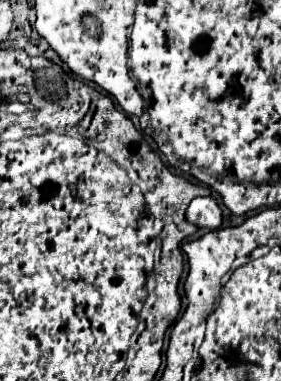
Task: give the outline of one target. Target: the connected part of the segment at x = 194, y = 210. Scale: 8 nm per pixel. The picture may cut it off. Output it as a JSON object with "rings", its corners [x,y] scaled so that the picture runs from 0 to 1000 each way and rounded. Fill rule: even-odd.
{"rings":[[[751,514],[694,520],[694,525],[680,525],[680,535],[658,556],[658,577],[673,588],[694,588],[715,604],[779,598],[786,593],[786,546],[772,541],[772,530]]]}

